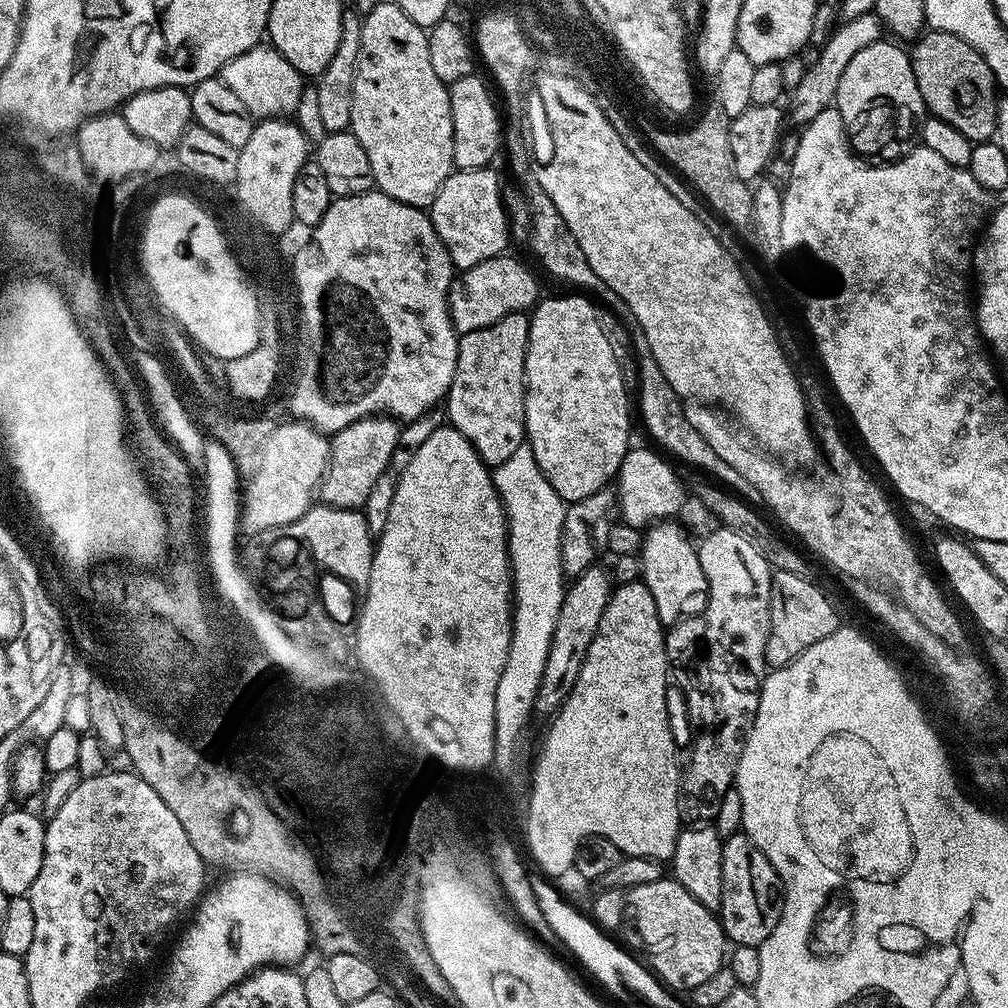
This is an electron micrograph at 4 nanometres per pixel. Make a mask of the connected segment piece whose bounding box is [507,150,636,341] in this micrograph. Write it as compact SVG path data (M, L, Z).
M524 150L509 151L507 156L513 174L524 183L524 196L528 199L528 216L532 219L533 254L540 259L541 266L550 275L557 276L558 279L565 280L568 284L577 284L580 287L577 289L591 294L601 305L604 303L616 315L617 325L623 329L627 339L631 341L634 339L634 330L630 330L630 326L627 325L636 319L630 306L626 306L626 302L622 302L622 298L618 298L618 294L614 294L614 290L610 290L610 286L606 286L606 282L602 282L602 278L598 278L598 274L594 274L594 270L590 270L590 262L586 262L586 254L582 254L574 234L570 234L566 222L562 222L562 214L558 214L558 206L554 206L554 202L550 202L546 190L542 190L537 173L535 171L528 172L528 156L525 152Z

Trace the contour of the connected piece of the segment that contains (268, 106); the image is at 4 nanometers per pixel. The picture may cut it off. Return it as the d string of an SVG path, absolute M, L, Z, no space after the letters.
M261 42L255 48L246 50L246 54L238 54L226 66L222 66L218 78L234 92L235 97L246 106L248 113L257 121L269 118L288 118L300 104L304 96L305 77L301 76L278 50Z

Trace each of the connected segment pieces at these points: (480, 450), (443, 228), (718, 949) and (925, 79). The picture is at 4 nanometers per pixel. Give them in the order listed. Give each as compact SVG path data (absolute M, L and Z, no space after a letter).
M522 312L506 314L506 318L502 318L490 326L482 326L482 330L465 332L458 339L458 362L454 366L454 382L450 382L450 390L446 397L446 405L448 404L446 420L451 427L458 430L458 434L462 434L462 438L466 438L466 442L470 442L470 446L474 446L474 450L480 455L480 461L492 470L496 469L502 462L506 462L506 458L510 458L510 454L514 454L514 450L518 450L518 446L526 443L524 435L524 355L526 354L527 345L528 316Z
M495 167L465 168L453 171L451 176L438 190L430 205L432 225L452 259L452 267L463 270L486 262L486 258L505 255L508 244L508 216L504 213L504 204L500 201L500 180L496 177Z
M663 878L650 885L638 885L629 889L624 899L623 916L625 923L622 932L625 932L627 940L625 943L633 951L640 950L646 956L645 961L651 971L665 987L673 991L690 992L694 986L706 982L724 966L728 939L724 935L719 917L710 908L700 904L673 878Z
M928 30L911 45L910 55L925 109L942 118L942 122L950 122L954 130L966 134L970 141L991 141L996 134L998 85L982 54L954 34Z

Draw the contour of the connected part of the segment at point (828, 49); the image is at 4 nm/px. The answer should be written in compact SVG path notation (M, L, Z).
M875 11L862 14L853 20L844 20L824 41L816 61L811 61L807 65L804 77L790 92L792 101L788 106L786 105L787 123L792 123L796 130L803 129L804 125L814 122L814 118L818 118L818 114L822 114L822 110L833 107L838 81L842 79L842 74L846 70L846 65L850 63L850 58L854 58L854 54L858 54L858 50L866 50L866 46L881 39L881 36L882 25L880 19L876 17Z

